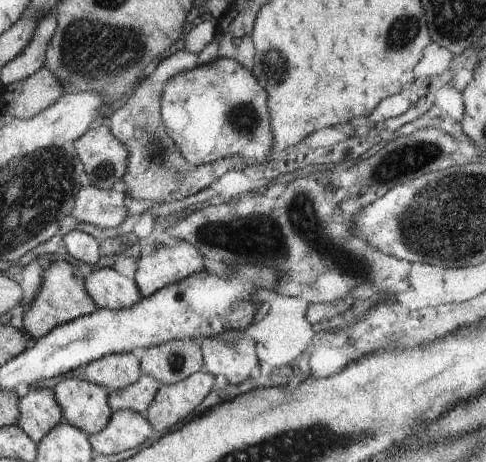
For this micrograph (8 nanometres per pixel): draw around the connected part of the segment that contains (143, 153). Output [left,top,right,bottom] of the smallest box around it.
[108,49,245,204]

